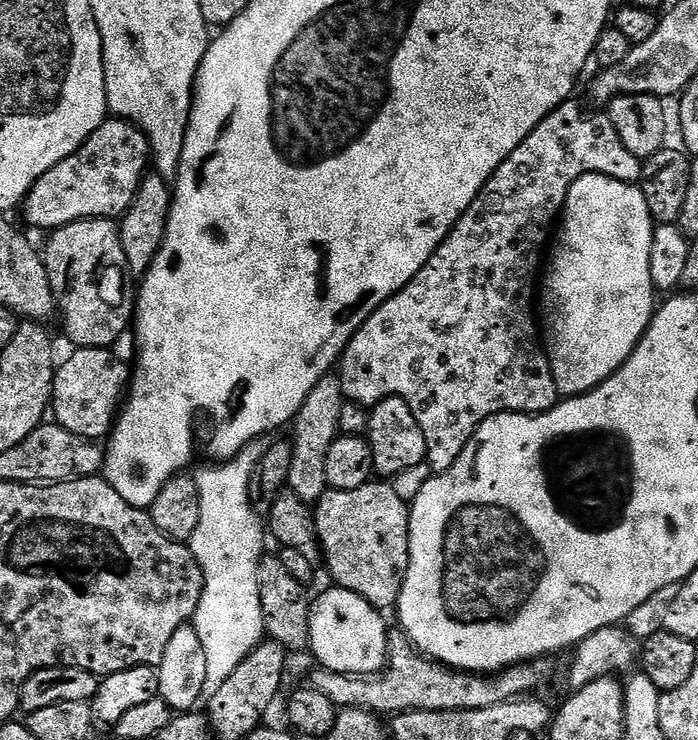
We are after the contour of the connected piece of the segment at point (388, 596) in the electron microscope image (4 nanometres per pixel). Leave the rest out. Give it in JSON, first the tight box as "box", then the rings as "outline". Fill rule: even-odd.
{"box":[314,482,410,609],"outline":[[[370,482],[358,490],[333,488],[325,492],[314,506],[314,515],[322,560],[325,565],[328,563],[328,572],[332,575],[331,583],[366,598],[366,602],[370,602],[375,608],[395,609],[402,582],[406,578],[406,570],[410,566],[409,507],[409,501],[398,498],[388,482]]]}

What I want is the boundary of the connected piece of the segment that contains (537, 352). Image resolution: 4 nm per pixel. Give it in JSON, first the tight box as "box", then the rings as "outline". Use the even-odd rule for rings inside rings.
{"box":[338,98,642,473],"outline":[[[569,98],[563,104],[559,104],[521,142],[518,150],[514,150],[514,154],[510,154],[510,158],[506,158],[506,162],[502,162],[502,166],[498,166],[498,170],[486,181],[483,190],[476,195],[472,205],[465,210],[460,221],[454,225],[447,238],[438,246],[438,250],[434,250],[430,262],[426,262],[426,266],[422,266],[422,270],[418,270],[416,277],[405,288],[398,290],[386,302],[382,302],[382,306],[378,306],[378,310],[374,310],[374,314],[370,314],[370,318],[366,318],[366,322],[356,331],[354,338],[350,338],[350,342],[344,348],[344,355],[338,361],[338,379],[345,401],[371,406],[388,396],[397,396],[410,406],[410,410],[414,410],[414,418],[418,418],[418,426],[422,426],[422,434],[426,434],[426,450],[428,451],[426,463],[432,468],[433,473],[450,470],[450,466],[454,466],[454,462],[458,462],[462,450],[466,450],[466,446],[476,435],[478,426],[486,418],[496,416],[499,412],[527,412],[529,414],[548,412],[558,403],[554,374],[548,361],[545,345],[542,343],[538,316],[534,311],[534,305],[538,300],[538,273],[542,268],[540,251],[543,248],[545,251],[550,240],[550,233],[553,231],[558,217],[564,211],[564,203],[570,186],[578,178],[591,172],[597,172],[627,184],[636,184],[640,179],[642,167],[639,158],[630,154],[630,150],[626,150],[626,146],[622,146],[622,138],[618,138],[618,130],[614,130],[614,122],[610,122],[607,114],[603,111],[587,112],[582,105],[575,104],[574,101],[575,99]]]}

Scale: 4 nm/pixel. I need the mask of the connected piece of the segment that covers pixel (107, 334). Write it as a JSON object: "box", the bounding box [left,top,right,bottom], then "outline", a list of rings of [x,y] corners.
{"box":[42,218,134,348],"outline":[[[93,218],[62,226],[49,236],[42,259],[56,299],[58,320],[60,316],[69,342],[76,348],[111,348],[134,320],[130,292],[128,296],[130,273],[119,227],[111,219]]]}

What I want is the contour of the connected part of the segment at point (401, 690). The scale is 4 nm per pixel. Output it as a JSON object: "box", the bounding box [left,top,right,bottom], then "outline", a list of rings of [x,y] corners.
{"box":[310,626,556,714],"outline":[[[396,626],[388,634],[388,658],[383,668],[373,676],[351,676],[327,670],[316,670],[310,686],[320,694],[326,694],[337,709],[365,708],[377,714],[398,712],[454,712],[457,710],[482,710],[498,702],[514,700],[518,696],[535,693],[552,675],[556,668],[548,658],[530,660],[523,664],[513,664],[503,672],[477,674],[447,668],[429,660],[423,652],[412,645],[412,639]]]}

